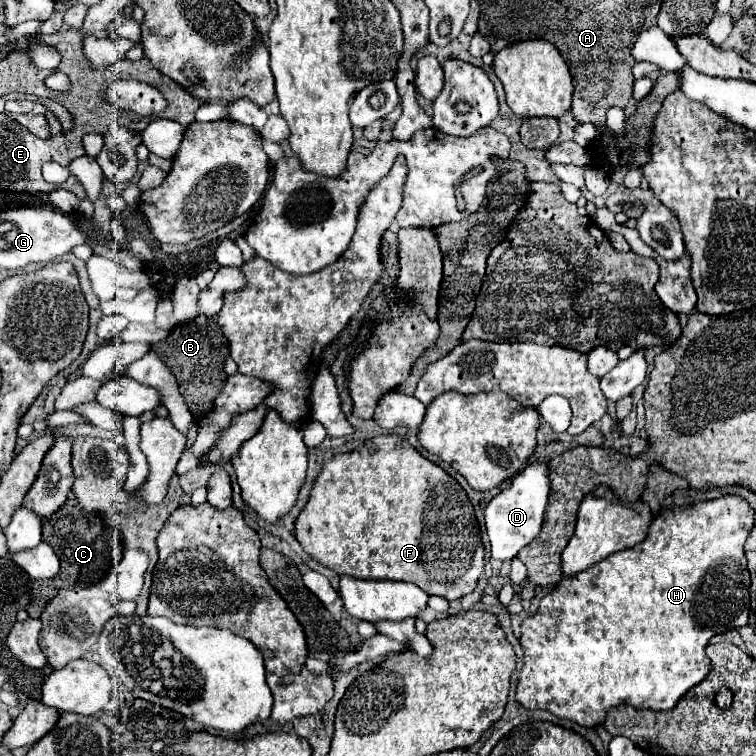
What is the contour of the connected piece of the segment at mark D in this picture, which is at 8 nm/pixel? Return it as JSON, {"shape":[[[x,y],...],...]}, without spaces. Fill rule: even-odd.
{"shape":[[[531,460],[507,482],[497,496],[485,508],[485,528],[491,542],[491,558],[495,560],[513,560],[521,548],[525,548],[531,540],[535,540],[543,528],[543,516],[547,508],[547,500],[551,494],[549,480],[549,462],[547,460]]]}

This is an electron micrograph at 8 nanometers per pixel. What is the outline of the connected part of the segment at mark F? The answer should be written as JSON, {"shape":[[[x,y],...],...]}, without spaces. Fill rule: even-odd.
{"shape":[[[397,434],[375,436],[361,448],[333,456],[325,462],[307,504],[299,512],[293,530],[301,548],[313,560],[353,578],[413,582],[427,594],[457,600],[471,594],[483,572],[483,542],[467,492],[443,468],[423,458]]]}

